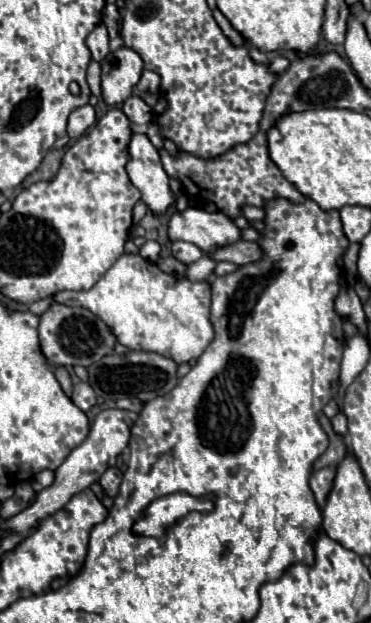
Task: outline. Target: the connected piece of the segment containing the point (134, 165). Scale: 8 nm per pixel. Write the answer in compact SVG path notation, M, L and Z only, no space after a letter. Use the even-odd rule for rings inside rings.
M131 132L127 152L129 152L129 162L125 170L133 186L141 192L141 200L155 214L165 212L175 198L169 188L169 176L161 166L157 148L151 144L147 134Z

